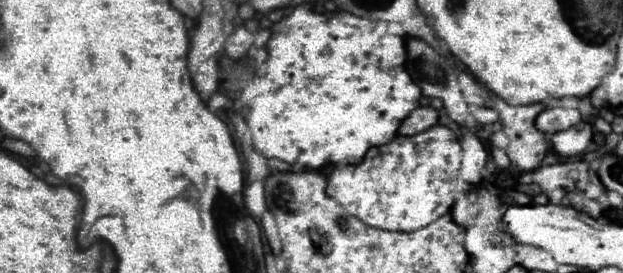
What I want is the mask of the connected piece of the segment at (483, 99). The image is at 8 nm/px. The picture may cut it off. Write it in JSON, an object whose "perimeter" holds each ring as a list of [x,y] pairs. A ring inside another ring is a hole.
{"perimeter":[[[461,74],[459,76],[459,88],[463,92],[463,98],[471,106],[483,106],[483,108],[491,108],[493,106],[491,98],[489,98],[489,90],[481,82],[477,82],[473,76]]]}

